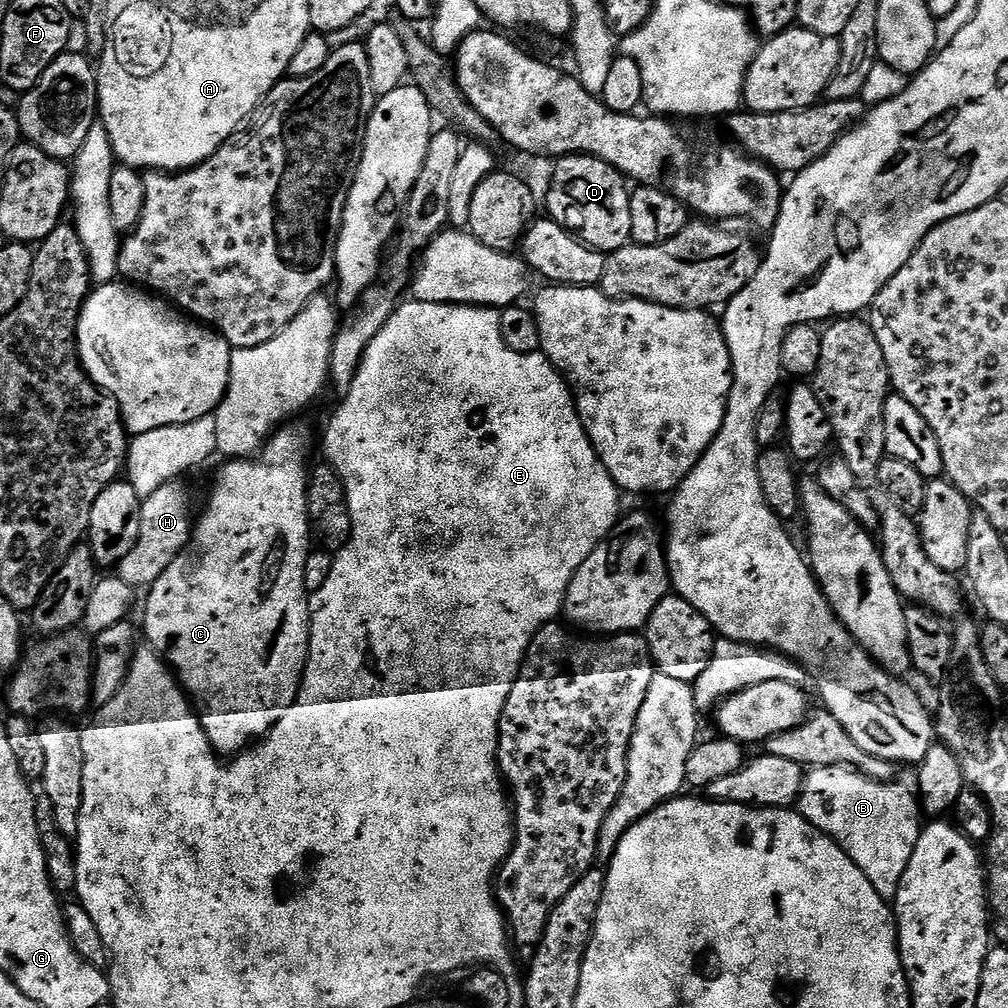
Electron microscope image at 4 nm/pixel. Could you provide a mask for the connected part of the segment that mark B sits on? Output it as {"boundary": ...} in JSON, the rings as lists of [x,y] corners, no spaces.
{"boundary":[[[814,768],[805,775],[804,789],[800,791],[798,801],[800,815],[829,836],[850,857],[854,866],[858,866],[858,870],[870,878],[870,886],[874,886],[874,890],[878,890],[878,894],[889,902],[896,899],[902,874],[906,874],[906,866],[910,866],[910,854],[914,854],[914,846],[918,846],[922,831],[922,809],[917,793],[900,783],[880,784],[851,768]]]}

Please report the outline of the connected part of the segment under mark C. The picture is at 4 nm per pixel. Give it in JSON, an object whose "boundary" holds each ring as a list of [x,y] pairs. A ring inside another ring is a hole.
{"boundary":[[[288,426],[281,427],[279,431],[275,433],[263,445],[262,451],[255,458],[247,459],[229,459],[224,462],[224,465],[216,472],[216,485],[212,488],[212,493],[208,496],[208,505],[204,508],[204,513],[199,513],[198,519],[195,521],[192,536],[188,540],[186,547],[176,555],[174,562],[170,562],[170,566],[166,566],[166,570],[162,570],[162,574],[155,580],[154,583],[147,589],[146,595],[148,595],[148,601],[144,604],[144,628],[142,624],[142,636],[144,636],[147,643],[150,645],[153,652],[172,669],[175,677],[180,682],[181,688],[184,689],[189,701],[194,705],[196,709],[196,715],[200,717],[200,725],[202,730],[206,734],[206,738],[212,744],[212,748],[224,758],[231,758],[244,751],[245,748],[256,743],[257,740],[264,737],[267,732],[272,731],[272,727],[280,721],[282,714],[286,714],[286,710],[290,710],[292,703],[296,701],[296,696],[300,693],[300,684],[304,681],[304,667],[308,664],[308,634],[310,631],[310,594],[306,590],[304,585],[304,567],[306,566],[306,558],[310,551],[310,525],[308,522],[308,478],[310,475],[309,469],[304,469],[304,463],[308,460],[308,440],[299,432],[296,428],[286,428]]]}

